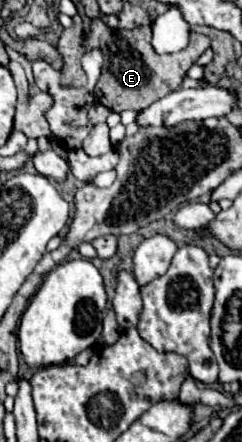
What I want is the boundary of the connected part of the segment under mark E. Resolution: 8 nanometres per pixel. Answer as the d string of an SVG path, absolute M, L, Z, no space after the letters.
M94 21L90 43L104 53L104 69L94 89L96 101L100 105L116 113L122 113L126 109L146 109L160 97L180 89L180 83L186 71L210 47L208 35L190 33L190 43L186 49L182 49L180 53L172 53L172 55L158 55L150 45L150 37L152 37L150 25L114 31L102 21Z

